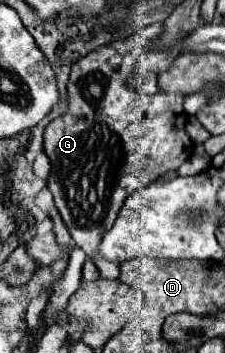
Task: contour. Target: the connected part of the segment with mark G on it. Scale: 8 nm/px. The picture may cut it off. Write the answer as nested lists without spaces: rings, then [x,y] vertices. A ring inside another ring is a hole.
[[[141,33],[97,47],[79,59],[69,73],[67,111],[65,115],[53,119],[43,133],[43,149],[51,161],[47,189],[53,193],[61,219],[71,231],[75,243],[77,231],[107,231],[115,223],[123,201],[131,193],[155,181],[163,173],[177,169],[191,155],[191,139],[185,131],[187,113],[183,111],[181,91],[171,91],[167,83],[159,83],[159,93],[154,95],[129,87],[129,81],[139,73],[135,67],[135,41],[139,39],[143,39]]]

